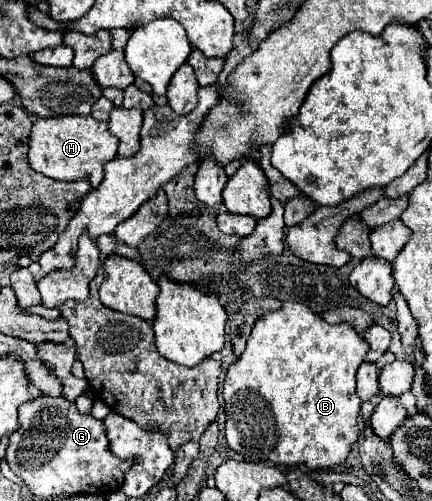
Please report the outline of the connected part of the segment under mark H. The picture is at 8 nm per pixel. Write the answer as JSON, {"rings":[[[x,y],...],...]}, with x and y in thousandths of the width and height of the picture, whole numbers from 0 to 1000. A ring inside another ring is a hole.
{"rings":[[[146,230],[146,234],[86,234],[67,269],[67,329],[132,361],[211,357],[225,373],[238,361],[238,329],[271,309],[275,277],[257,269],[243,242],[225,242],[215,230]]]}

